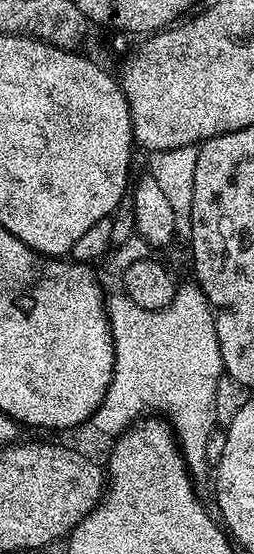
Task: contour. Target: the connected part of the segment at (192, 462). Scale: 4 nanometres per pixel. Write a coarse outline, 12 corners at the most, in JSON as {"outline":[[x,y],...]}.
{"outline":[[196,283],[166,309],[107,301],[113,381],[91,425],[163,415],[194,478],[223,381]]}

